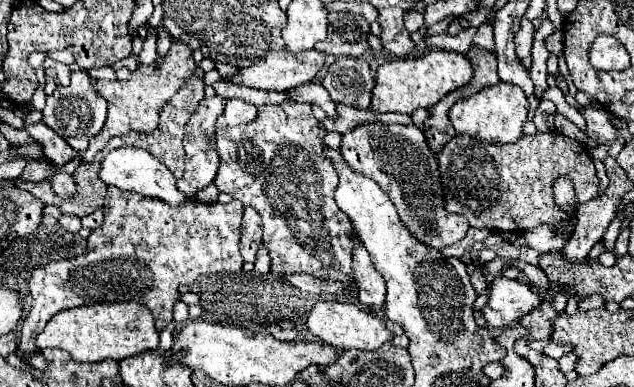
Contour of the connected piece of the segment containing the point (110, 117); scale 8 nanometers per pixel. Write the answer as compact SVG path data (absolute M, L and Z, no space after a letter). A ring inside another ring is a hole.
M173 39L173 45L169 53L165 55L159 71L155 71L155 65L151 65L147 69L141 67L133 71L131 79L127 81L97 81L97 91L109 101L109 113L107 113L107 121L101 133L93 137L93 141L89 141L89 149L83 153L83 161L93 161L93 157L115 135L127 135L131 131L151 133L153 129L157 129L157 121L159 121L165 101L169 101L169 97L173 97L173 93L181 89L181 85L195 73L195 69L197 69L197 63L191 57L191 49L179 39Z

